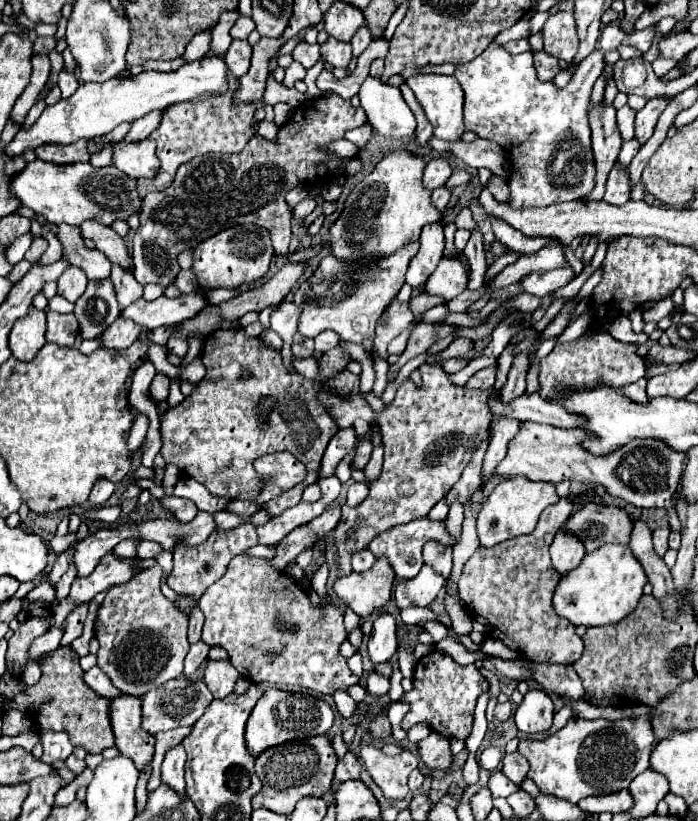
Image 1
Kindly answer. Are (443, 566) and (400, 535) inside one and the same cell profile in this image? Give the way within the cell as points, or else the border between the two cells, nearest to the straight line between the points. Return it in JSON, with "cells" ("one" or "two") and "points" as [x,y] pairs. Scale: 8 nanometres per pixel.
{"cells":"two","points":[[423,564],[422,549],[427,540],[438,539],[439,542],[446,543],[446,545],[451,545],[452,547]]}

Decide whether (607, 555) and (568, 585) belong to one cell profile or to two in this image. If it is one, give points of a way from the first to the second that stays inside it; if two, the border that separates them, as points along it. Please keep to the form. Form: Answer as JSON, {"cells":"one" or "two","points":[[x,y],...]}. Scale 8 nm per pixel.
{"cells":"one","points":[[597,585]]}

